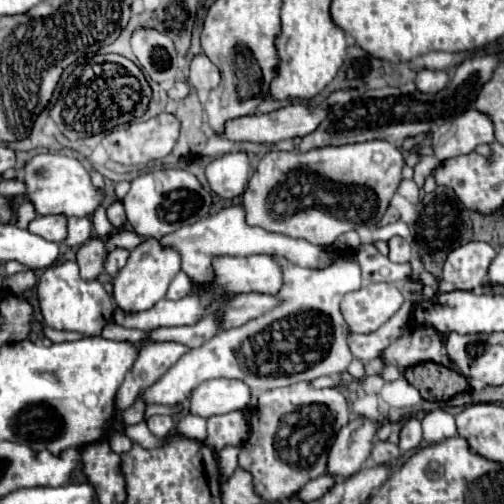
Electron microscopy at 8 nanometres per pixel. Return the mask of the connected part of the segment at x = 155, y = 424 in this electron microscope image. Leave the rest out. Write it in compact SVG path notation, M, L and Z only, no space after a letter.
M151 416L151 418L147 420L147 426L149 426L149 430L151 430L155 436L163 438L163 436L167 436L167 434L171 432L171 428L175 426L175 422L173 422L171 416Z

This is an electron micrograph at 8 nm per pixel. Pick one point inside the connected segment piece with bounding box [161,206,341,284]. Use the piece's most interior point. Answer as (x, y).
(226, 233)

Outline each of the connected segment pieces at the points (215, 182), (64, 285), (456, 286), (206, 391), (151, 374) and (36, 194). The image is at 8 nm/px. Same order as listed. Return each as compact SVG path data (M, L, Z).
M245 152L225 154L207 166L207 182L221 198L243 194L249 180L249 158Z
M63 262L49 266L37 284L39 308L43 322L55 330L73 330L83 336L99 336L101 330L113 322L113 302L97 280L83 280L77 262Z
M469 242L455 248L443 266L439 290L475 290L487 282L491 260L497 256L493 246L487 242Z
M209 380L197 386L189 398L191 414L211 418L215 414L227 414L235 410L245 410L253 390L241 380Z
M145 342L139 348L139 356L125 376L125 382L121 384L117 392L117 408L125 410L133 406L133 402L139 398L141 390L155 384L183 354L187 354L189 348L175 342Z
M49 152L49 154L37 154L31 162L27 162L21 170L17 170L19 180L27 184L27 194L31 202L35 204L37 214L67 214L67 216L91 216L105 200L103 190L97 190L91 182L89 170L75 158L69 158L65 154Z

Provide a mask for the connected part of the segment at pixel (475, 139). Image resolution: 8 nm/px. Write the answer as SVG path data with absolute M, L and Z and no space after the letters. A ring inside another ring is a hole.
M475 108L435 128L431 136L439 162L469 154L477 144L491 144L493 140L493 122Z

